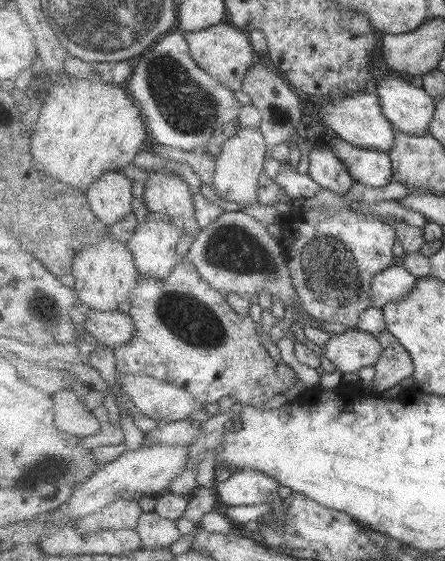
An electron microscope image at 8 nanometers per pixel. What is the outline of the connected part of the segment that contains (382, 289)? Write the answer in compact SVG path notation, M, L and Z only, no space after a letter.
M392 265L372 280L370 292L371 307L382 309L392 300L403 298L416 285L417 277L411 274L404 265Z

